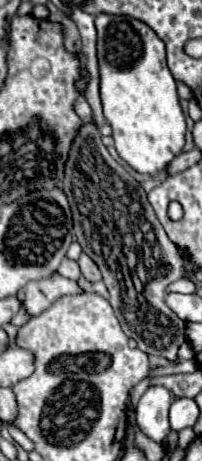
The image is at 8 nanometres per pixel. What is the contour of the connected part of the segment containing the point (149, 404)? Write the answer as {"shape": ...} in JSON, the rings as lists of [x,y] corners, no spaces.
{"shape":[[[150,386],[138,406],[136,406],[136,424],[140,430],[154,442],[162,444],[166,434],[170,432],[168,410],[172,404],[172,394],[164,386]]]}

